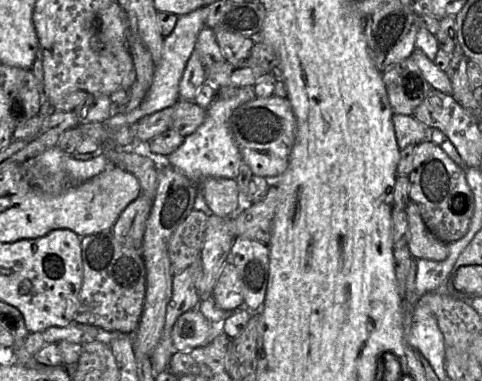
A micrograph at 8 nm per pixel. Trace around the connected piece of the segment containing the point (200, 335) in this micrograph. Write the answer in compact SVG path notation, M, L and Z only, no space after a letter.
M198 309L189 310L173 326L173 351L206 346L217 335L218 329L219 326L212 324Z

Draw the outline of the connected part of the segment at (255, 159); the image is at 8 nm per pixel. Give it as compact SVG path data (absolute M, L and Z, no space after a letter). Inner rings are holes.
M255 97L233 110L229 127L242 160L250 167L253 175L274 179L287 170L297 130L296 117L287 97Z

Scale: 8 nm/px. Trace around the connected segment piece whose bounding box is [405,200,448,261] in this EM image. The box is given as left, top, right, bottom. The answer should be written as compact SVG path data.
M409 200L405 210L408 218L408 248L411 256L416 260L445 260L448 256L448 245L429 231L416 204Z

